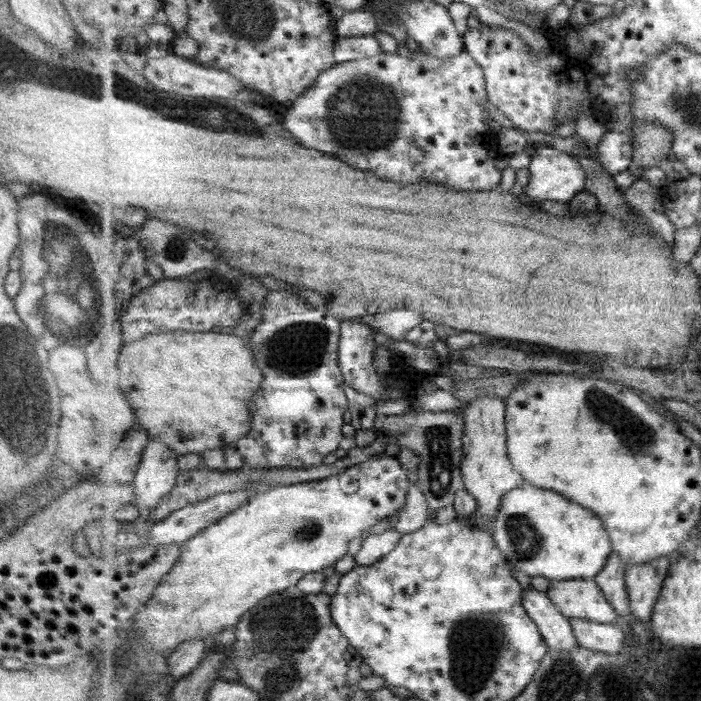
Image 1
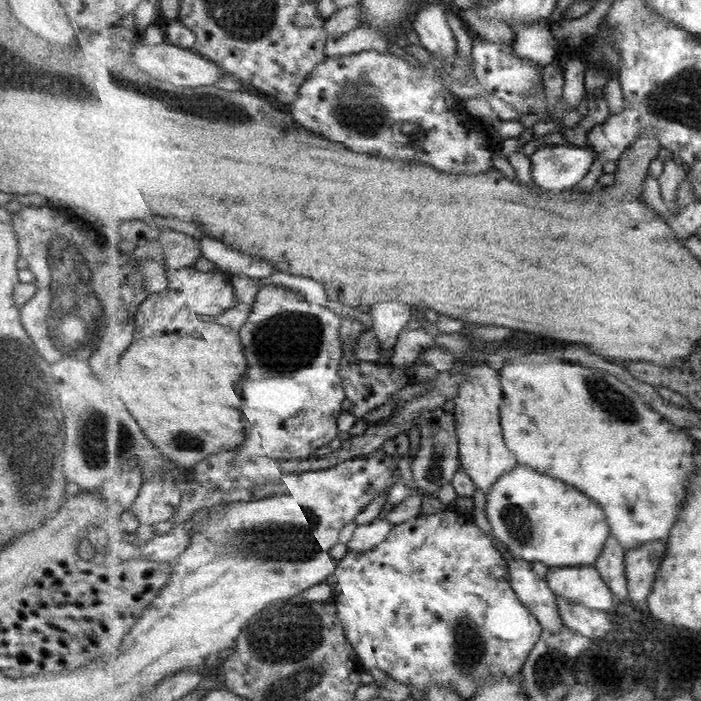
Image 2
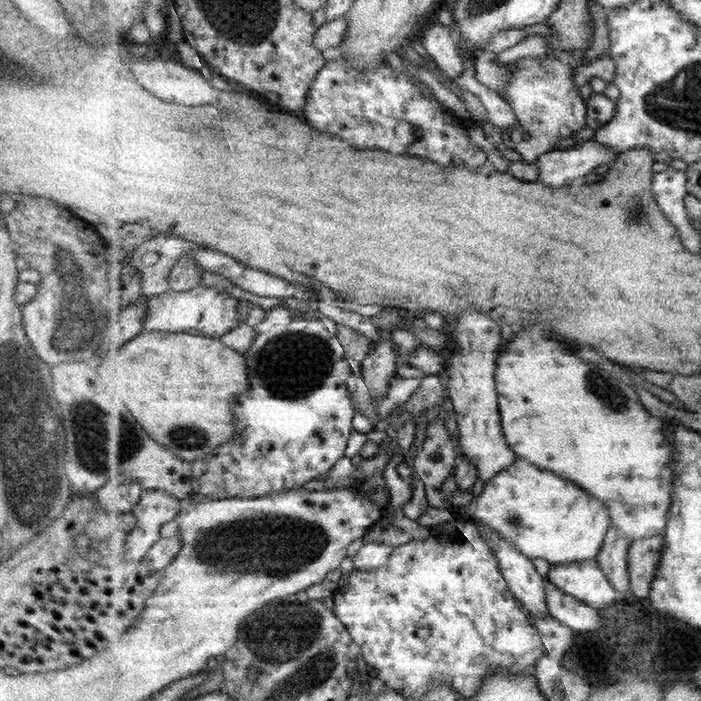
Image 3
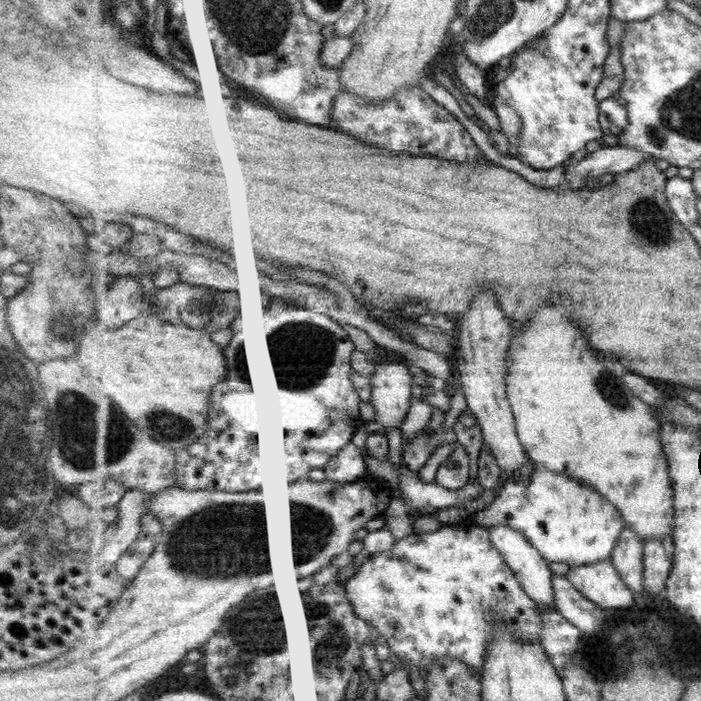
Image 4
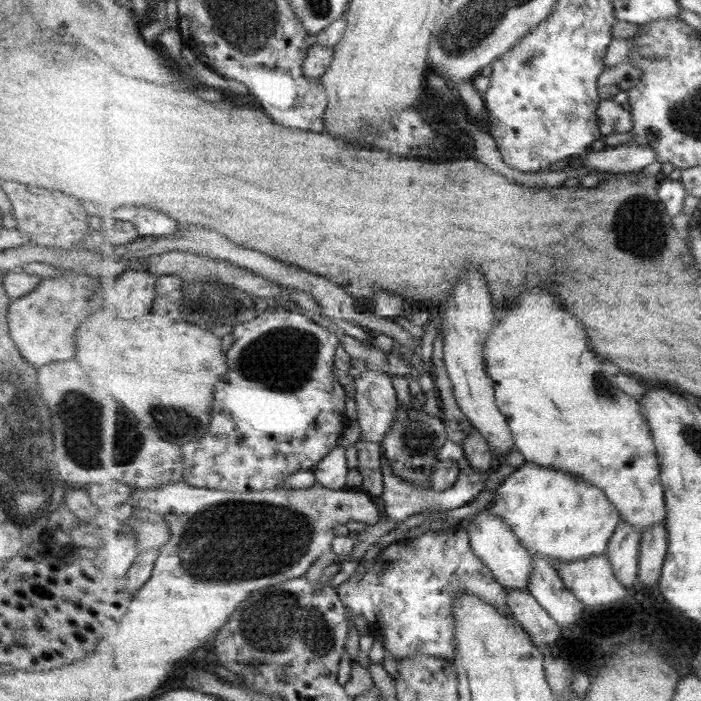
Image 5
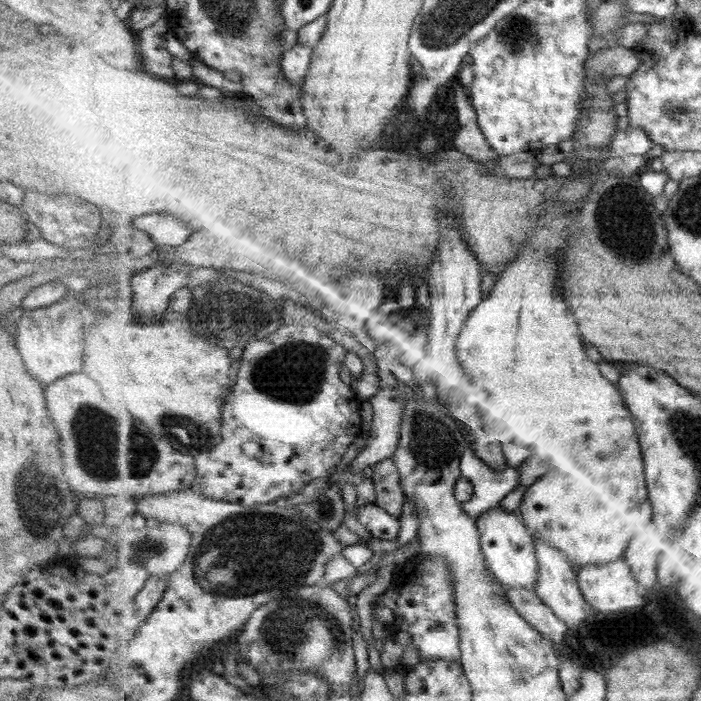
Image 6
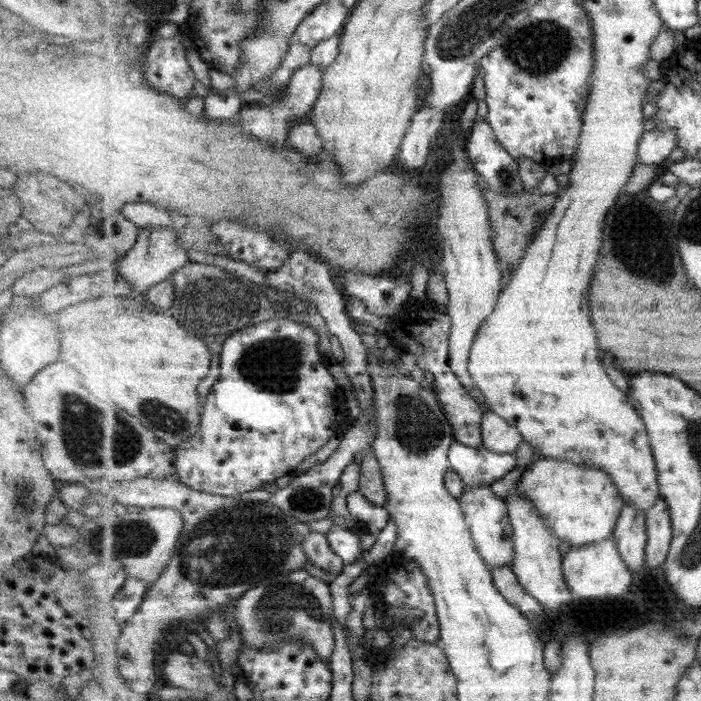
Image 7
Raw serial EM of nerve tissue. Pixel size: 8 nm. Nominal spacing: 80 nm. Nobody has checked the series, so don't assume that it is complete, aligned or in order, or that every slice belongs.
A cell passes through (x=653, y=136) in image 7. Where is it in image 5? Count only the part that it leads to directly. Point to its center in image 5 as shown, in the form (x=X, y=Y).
(x=629, y=158)

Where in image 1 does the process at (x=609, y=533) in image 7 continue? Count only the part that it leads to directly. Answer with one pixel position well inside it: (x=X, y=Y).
(x=547, y=535)

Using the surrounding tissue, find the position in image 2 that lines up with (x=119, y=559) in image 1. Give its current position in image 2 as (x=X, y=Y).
(x=123, y=569)

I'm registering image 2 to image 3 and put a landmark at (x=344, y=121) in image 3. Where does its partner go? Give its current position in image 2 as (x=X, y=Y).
(x=345, y=120)

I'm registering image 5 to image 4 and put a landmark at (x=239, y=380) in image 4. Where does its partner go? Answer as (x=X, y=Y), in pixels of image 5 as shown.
(x=249, y=378)

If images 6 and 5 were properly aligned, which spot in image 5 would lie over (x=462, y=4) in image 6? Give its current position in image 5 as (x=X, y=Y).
(x=477, y=15)

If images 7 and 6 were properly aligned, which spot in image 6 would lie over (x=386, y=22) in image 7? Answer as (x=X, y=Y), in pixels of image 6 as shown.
(x=371, y=11)

